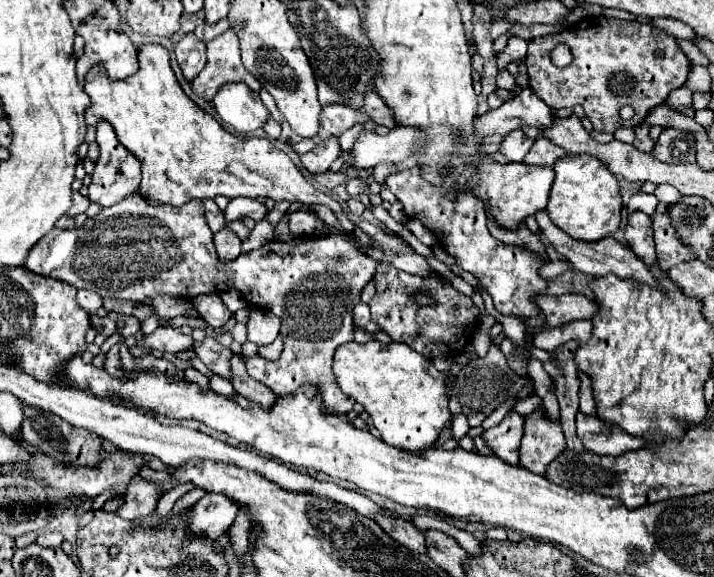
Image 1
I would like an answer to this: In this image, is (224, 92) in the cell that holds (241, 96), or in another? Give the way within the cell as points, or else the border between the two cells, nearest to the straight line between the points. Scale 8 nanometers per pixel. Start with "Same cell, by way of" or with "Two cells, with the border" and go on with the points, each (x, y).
Same cell, by way of (233, 97)

